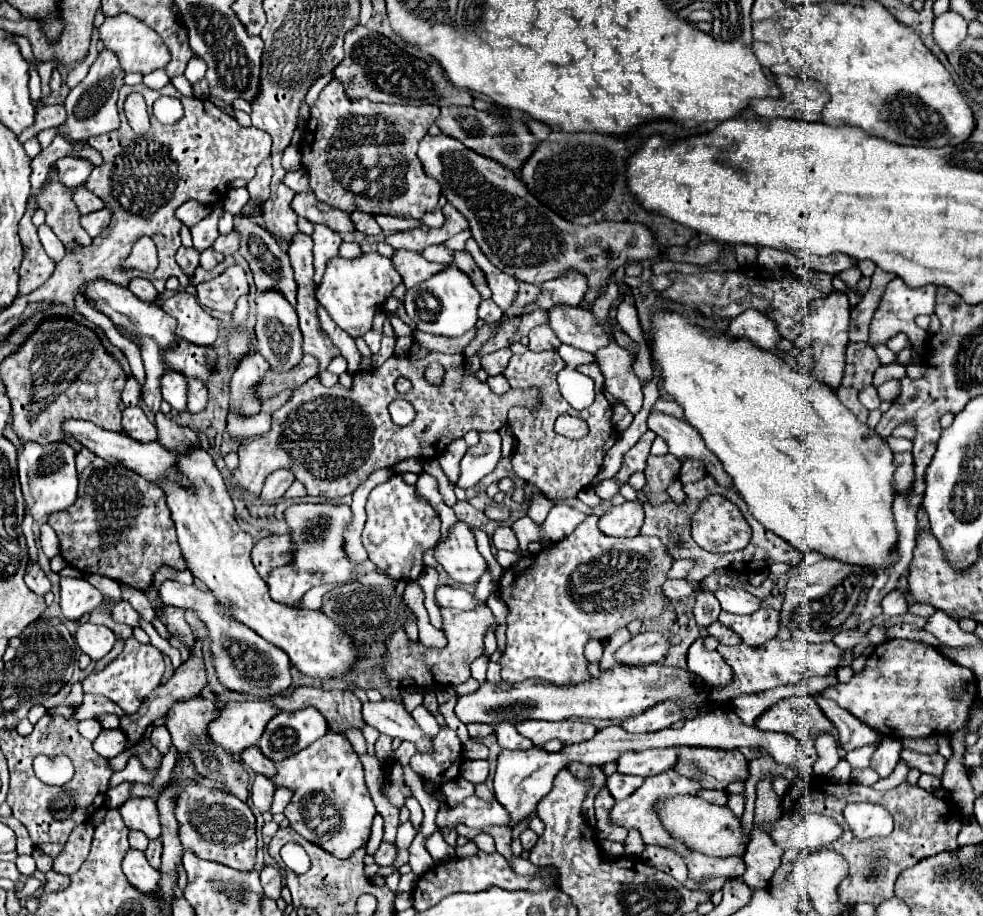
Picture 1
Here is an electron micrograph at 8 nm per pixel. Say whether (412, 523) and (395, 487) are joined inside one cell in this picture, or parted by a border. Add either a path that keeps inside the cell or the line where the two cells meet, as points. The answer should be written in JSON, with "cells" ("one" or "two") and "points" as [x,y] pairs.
{"cells":"one","points":[[403,500]]}

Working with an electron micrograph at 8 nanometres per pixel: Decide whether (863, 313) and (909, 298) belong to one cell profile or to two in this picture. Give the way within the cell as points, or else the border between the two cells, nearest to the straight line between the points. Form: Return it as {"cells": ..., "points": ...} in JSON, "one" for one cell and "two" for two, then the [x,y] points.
{"cells":"two","points":[[866,343],[872,318],[875,316],[876,310],[882,301],[882,296],[888,284],[897,277]]}

